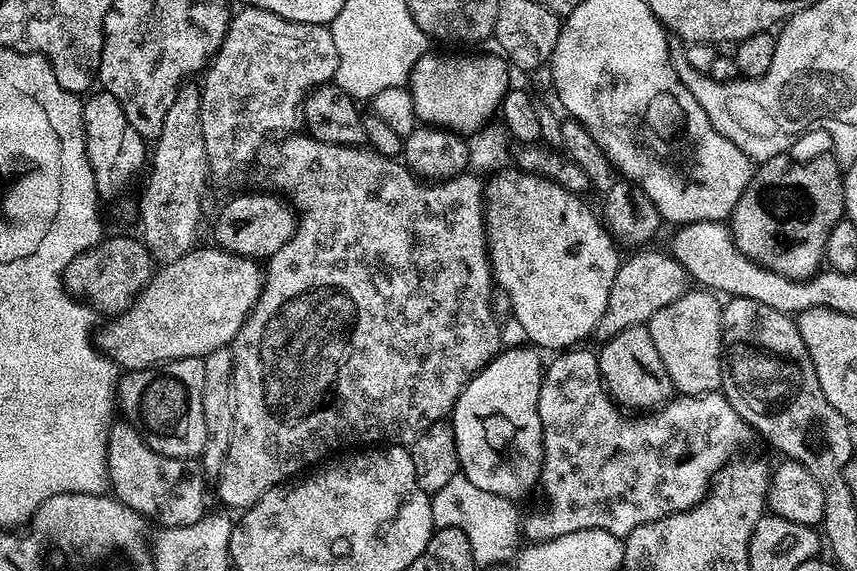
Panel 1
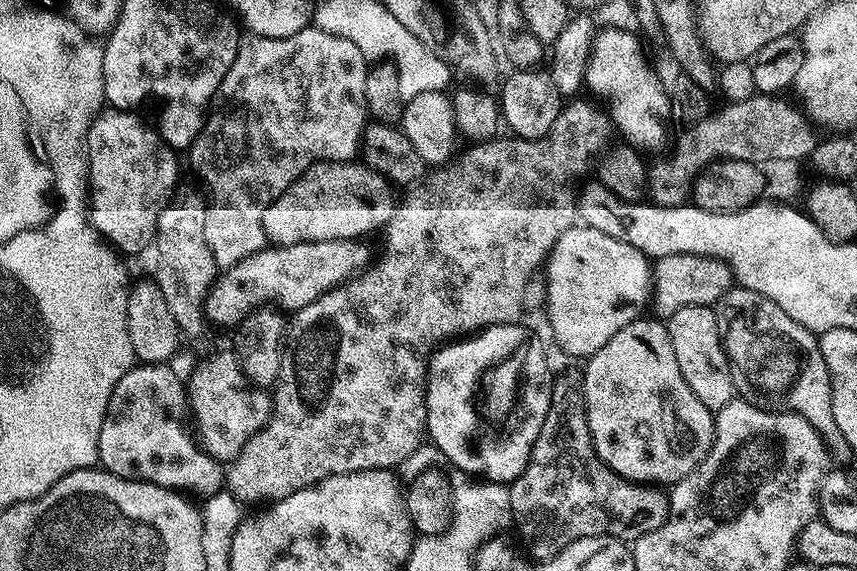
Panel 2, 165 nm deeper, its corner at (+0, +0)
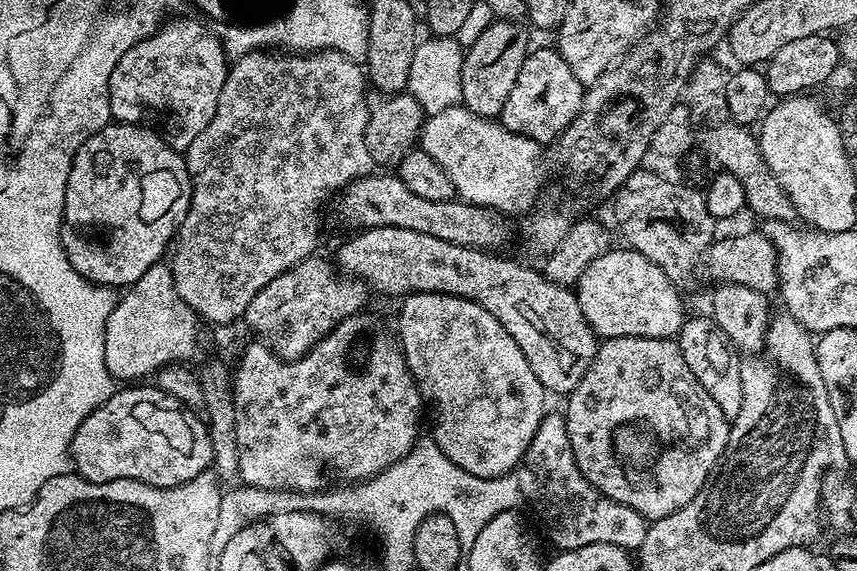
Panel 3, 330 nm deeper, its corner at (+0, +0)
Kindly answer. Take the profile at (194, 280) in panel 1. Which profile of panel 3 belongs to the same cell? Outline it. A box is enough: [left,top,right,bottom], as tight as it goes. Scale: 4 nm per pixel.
[334,226,598,394]

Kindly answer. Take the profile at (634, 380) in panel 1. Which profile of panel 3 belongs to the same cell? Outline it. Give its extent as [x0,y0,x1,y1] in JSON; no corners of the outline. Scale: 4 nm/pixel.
[566,336,730,522]

